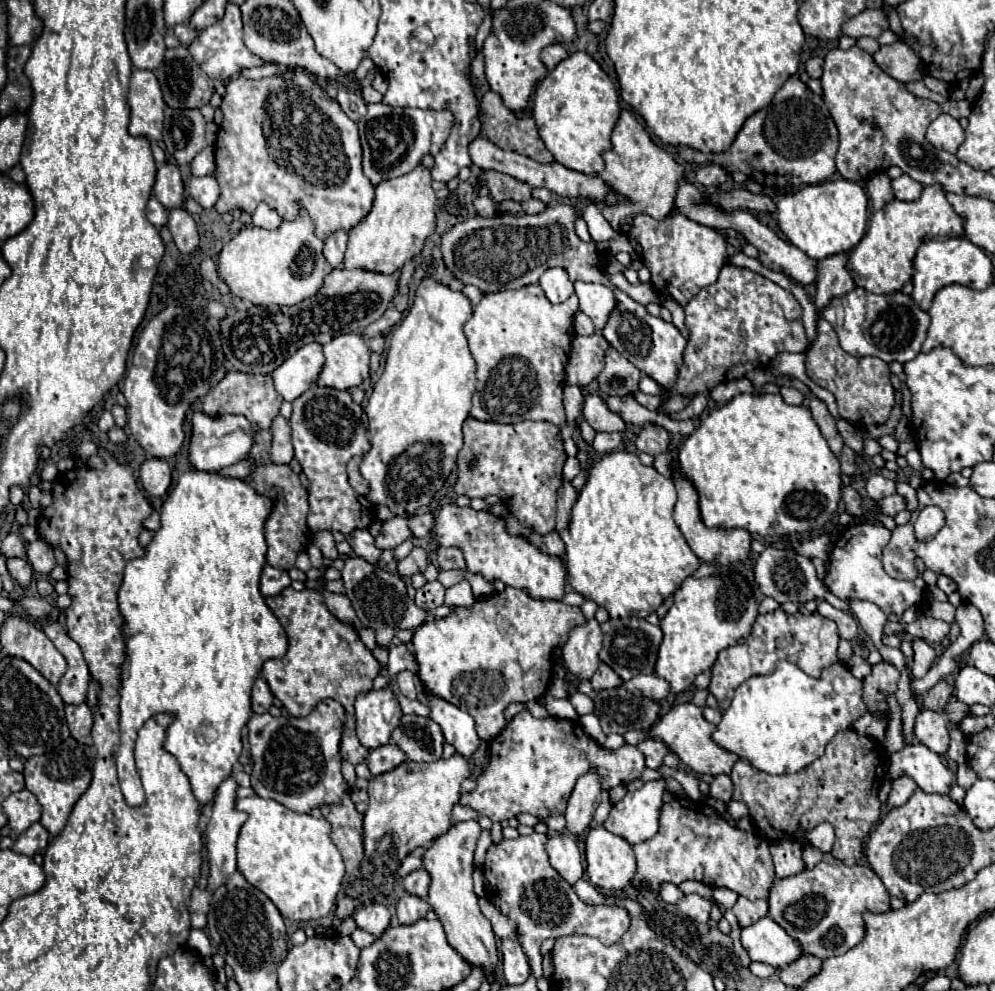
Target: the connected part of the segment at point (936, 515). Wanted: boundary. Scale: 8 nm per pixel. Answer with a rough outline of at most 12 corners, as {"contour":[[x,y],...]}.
{"contour":[[935,505],[925,507],[915,521],[917,541],[931,539],[945,515]]}

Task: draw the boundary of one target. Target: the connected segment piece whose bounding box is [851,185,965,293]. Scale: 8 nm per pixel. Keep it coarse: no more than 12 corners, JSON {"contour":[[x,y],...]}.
{"contour":[[941,185],[873,213],[855,285],[899,291],[923,241],[961,237]]}

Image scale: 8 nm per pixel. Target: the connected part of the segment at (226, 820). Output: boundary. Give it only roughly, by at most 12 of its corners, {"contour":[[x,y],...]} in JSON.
{"contour":[[229,775],[215,791],[205,831],[209,891],[237,869],[235,841],[247,813],[235,809]]}

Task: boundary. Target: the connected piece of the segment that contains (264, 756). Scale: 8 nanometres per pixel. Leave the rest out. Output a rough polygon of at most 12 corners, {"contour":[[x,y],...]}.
{"contour":[[345,709],[253,715],[251,787],[309,813],[349,791]]}

